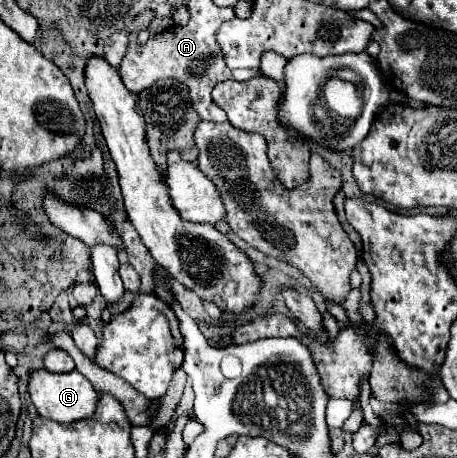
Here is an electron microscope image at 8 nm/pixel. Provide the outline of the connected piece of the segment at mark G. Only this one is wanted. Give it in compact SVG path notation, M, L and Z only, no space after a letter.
M45 368L35 370L29 380L29 394L41 416L55 422L65 422L65 424L93 416L99 400L99 394L95 392L95 388L77 370L65 372L65 374L53 374L53 372L47 372Z

